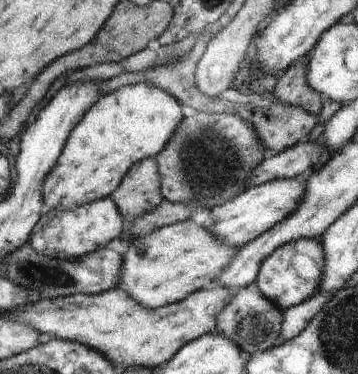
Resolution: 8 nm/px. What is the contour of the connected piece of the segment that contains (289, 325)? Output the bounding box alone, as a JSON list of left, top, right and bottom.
[275,292,332,346]

